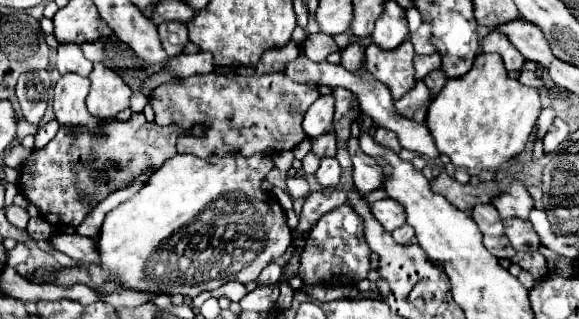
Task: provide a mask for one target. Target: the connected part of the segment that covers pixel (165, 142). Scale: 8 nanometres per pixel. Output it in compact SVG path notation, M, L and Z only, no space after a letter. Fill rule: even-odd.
M134 113L130 121L104 121L104 137L92 135L84 129L60 127L58 135L44 147L34 149L26 163L20 167L20 193L38 207L44 221L52 227L72 225L78 227L96 201L102 201L108 193L118 191L132 183L134 177L150 171L150 167L160 167L166 159L176 155L176 141L182 133L180 127L168 125L160 127L148 123L144 113ZM100 169L102 175L110 177L110 183L100 183L94 179ZM80 195L90 195L90 205L86 205Z

